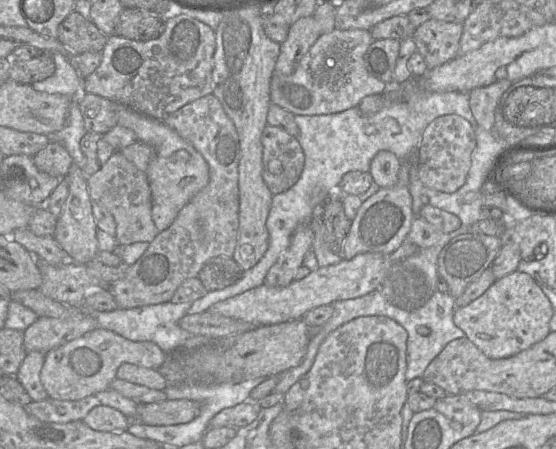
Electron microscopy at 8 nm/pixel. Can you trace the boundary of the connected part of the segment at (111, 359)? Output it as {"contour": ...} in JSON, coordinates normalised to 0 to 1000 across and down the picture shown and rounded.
{"contour":[[[174,728],[85,784],[72,844],[88,886],[138,893],[196,864],[219,808],[282,824],[297,797],[299,788],[272,759],[236,759],[203,737]]]}

